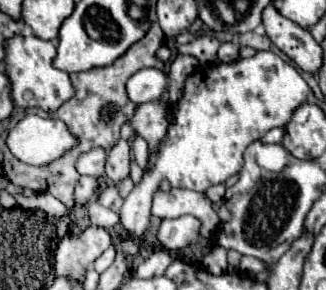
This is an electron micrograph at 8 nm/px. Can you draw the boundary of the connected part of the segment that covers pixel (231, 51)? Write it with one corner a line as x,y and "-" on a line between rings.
222,43
218,49
218,57
222,63
232,63
240,59
240,45
238,43

